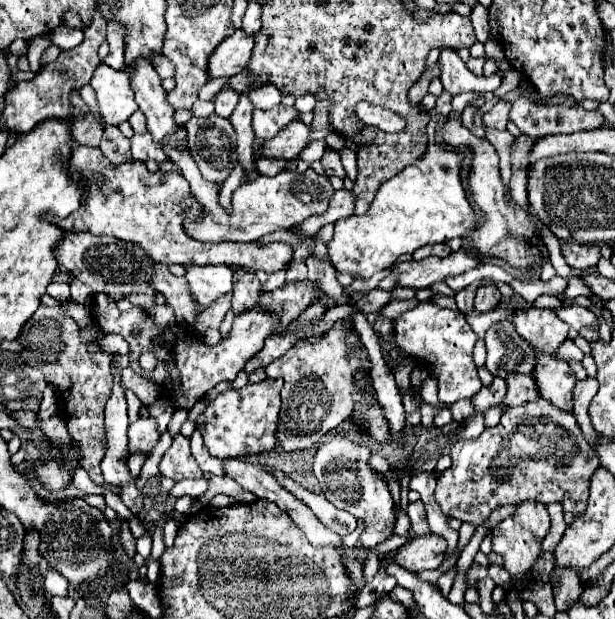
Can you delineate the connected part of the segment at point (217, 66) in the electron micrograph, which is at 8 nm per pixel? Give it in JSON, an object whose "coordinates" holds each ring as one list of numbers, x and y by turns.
{"coordinates":[[237,29,231,37,227,37,209,59,209,75,211,79,221,75,237,75,249,67,251,55,255,47,255,37,247,35,243,29]]}

